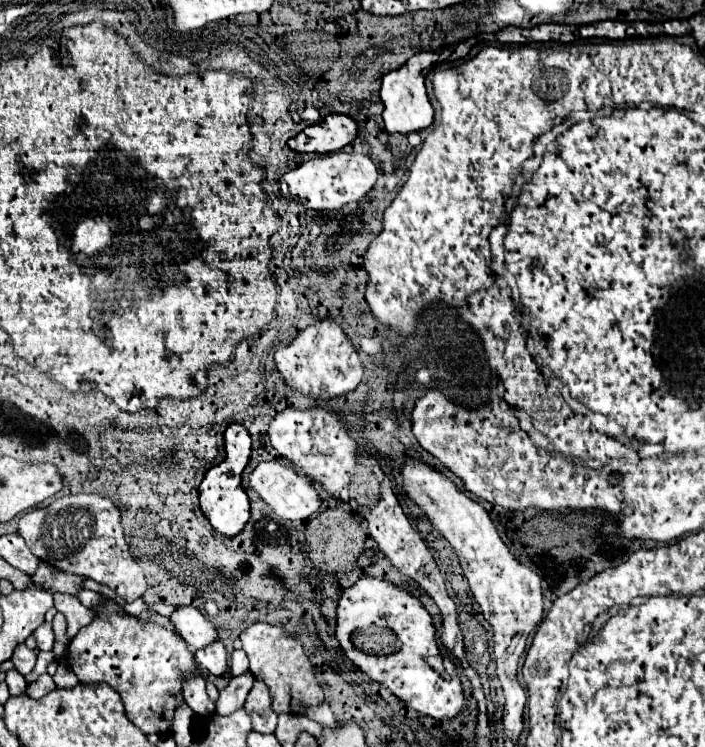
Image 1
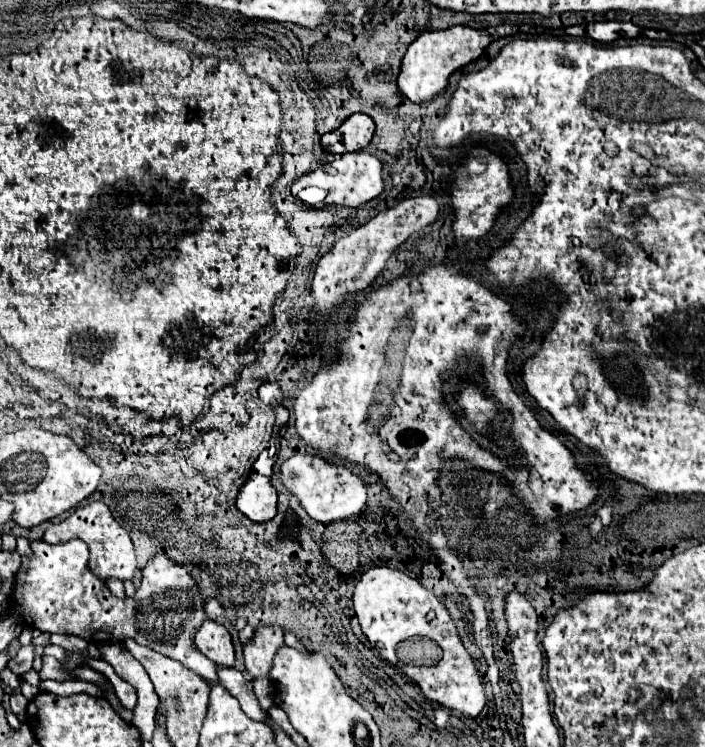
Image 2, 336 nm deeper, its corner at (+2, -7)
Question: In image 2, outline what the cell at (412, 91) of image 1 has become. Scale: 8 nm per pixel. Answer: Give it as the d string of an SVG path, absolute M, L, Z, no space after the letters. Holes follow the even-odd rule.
M456 25L442 31L424 31L408 45L408 51L402 59L402 71L398 75L398 89L414 103L432 99L432 95L440 93L448 85L450 75L460 67L476 61L490 45L490 41L492 39L488 29L472 29L466 25Z

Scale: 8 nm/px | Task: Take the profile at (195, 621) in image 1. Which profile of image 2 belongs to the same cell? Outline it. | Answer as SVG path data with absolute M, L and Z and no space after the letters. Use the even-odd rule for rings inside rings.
M204 621L196 633L196 647L220 667L234 667L234 645L230 631L216 623Z

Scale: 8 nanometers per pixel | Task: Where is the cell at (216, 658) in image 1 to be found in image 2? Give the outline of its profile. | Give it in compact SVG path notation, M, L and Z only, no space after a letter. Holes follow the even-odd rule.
M220 667L218 677L220 677L220 683L226 687L226 691L232 693L238 699L242 711L248 713L250 719L268 723L268 711L260 709L260 703L258 703L254 691L252 691L252 681L250 679L246 679L240 671L230 669L230 667Z

